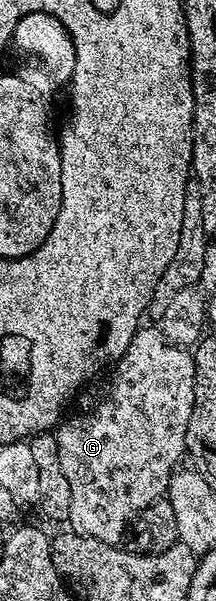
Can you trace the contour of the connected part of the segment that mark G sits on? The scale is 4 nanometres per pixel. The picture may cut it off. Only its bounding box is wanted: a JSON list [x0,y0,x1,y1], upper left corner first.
[55,327,195,547]

